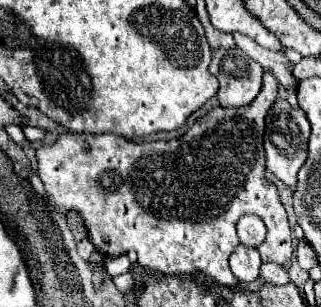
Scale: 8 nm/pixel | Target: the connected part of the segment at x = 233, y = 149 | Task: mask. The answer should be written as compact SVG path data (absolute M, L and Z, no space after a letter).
M271 71L263 73L263 87L261 93L253 99L251 105L247 107L217 107L213 111L209 111L207 115L199 117L193 127L189 127L189 131L179 137L179 139L171 139L171 141L153 141L153 143L133 143L127 141L119 135L111 135L111 133L101 133L101 135L93 135L93 133L63 133L57 137L57 141L53 145L43 145L37 149L37 175L41 177L43 185L45 185L45 193L47 193L47 203L51 205L51 209L57 215L67 215L69 211L77 211L79 217L83 219L89 239L91 243L97 247L97 251L101 251L107 257L119 257L123 253L127 253L129 249L135 249L139 255L139 265L145 269L151 269L153 273L161 273L161 275L189 275L189 273L203 273L207 277L211 277L213 281L221 283L221 285L235 285L237 279L233 275L233 271L229 269L229 255L235 251L237 247L237 233L235 233L235 225L237 219L245 213L259 213L259 217L263 219L263 223L267 225L267 237L263 241L263 245L259 247L259 255L263 263L277 263L281 267L287 267L293 259L293 245L291 245L291 229L289 229L289 221L287 221L287 213L283 209L283 203L279 199L277 187L275 183L271 183L265 177L265 149L263 149L263 133L265 133L265 115L269 113L271 105L277 99L277 89L279 89L279 81Z

